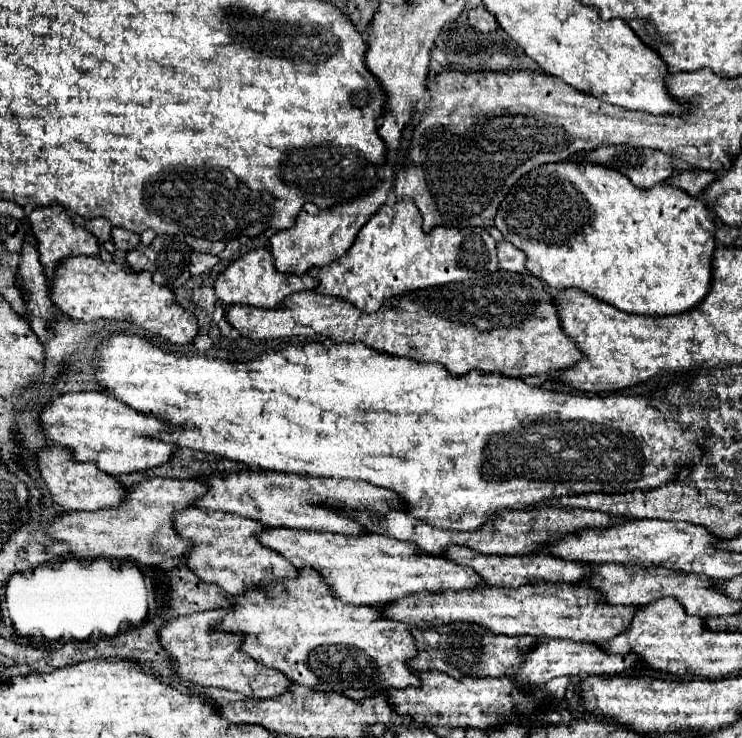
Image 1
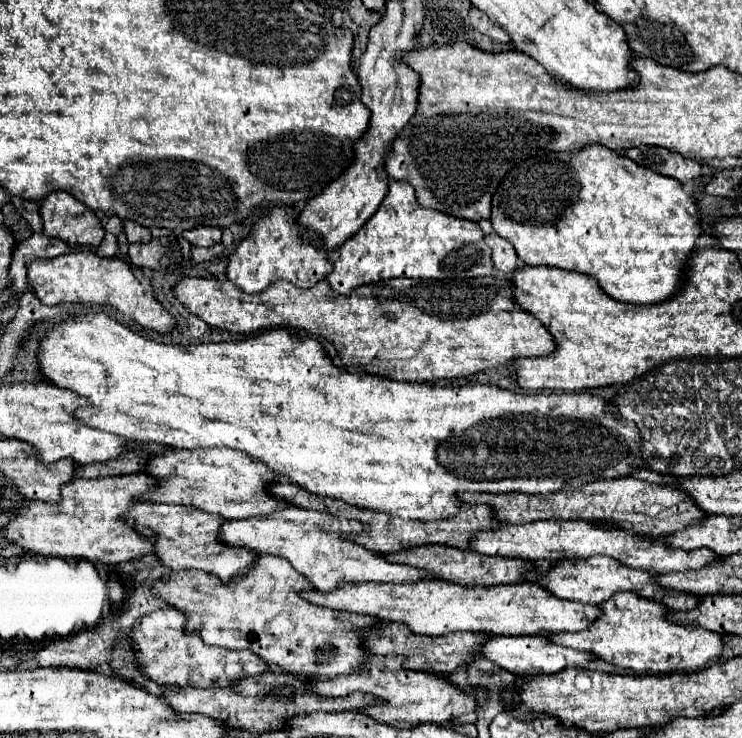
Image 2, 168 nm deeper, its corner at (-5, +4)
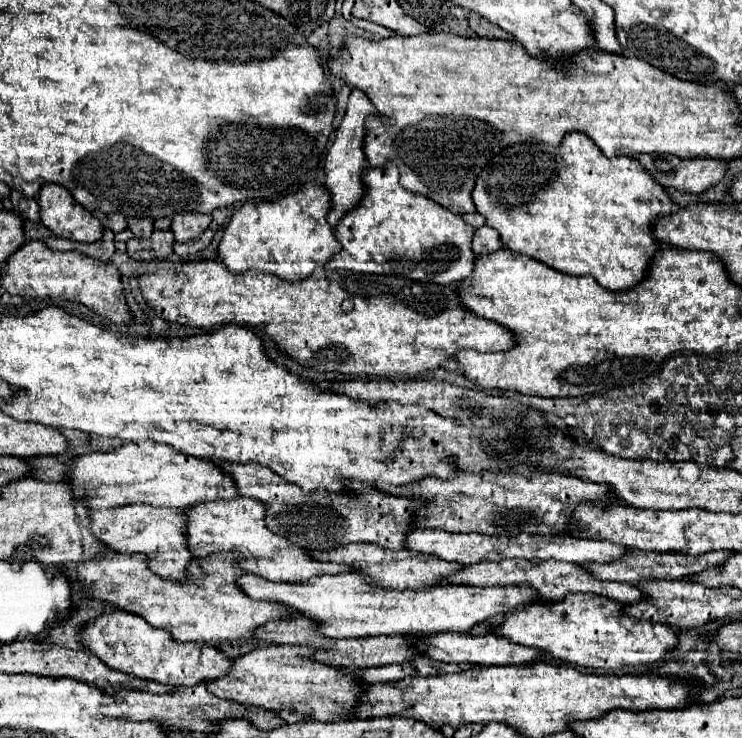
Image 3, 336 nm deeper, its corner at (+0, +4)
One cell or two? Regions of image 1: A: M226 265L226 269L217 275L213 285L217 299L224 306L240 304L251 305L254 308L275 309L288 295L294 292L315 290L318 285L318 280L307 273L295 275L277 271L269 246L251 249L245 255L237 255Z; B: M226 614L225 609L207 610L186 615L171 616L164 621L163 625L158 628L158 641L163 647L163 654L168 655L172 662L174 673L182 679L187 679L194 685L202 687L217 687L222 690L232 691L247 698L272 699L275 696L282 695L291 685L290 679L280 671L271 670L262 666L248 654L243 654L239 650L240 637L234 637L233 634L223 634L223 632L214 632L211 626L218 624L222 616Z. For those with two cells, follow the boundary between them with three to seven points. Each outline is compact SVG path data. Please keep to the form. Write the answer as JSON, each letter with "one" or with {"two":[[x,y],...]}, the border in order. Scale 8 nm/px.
{"A":"one","B":"one"}

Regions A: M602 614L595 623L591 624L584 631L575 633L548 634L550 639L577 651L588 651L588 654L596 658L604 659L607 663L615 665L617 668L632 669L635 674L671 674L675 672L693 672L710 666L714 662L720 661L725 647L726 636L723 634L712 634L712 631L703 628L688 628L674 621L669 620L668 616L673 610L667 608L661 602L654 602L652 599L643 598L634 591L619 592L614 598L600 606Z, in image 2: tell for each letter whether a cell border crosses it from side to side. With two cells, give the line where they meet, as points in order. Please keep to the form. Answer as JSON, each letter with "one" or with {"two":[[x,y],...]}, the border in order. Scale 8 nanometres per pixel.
{"A":"one"}

